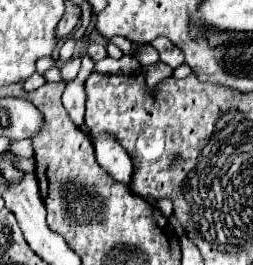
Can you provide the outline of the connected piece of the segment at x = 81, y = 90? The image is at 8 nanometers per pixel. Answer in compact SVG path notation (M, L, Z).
M85 54L77 78L71 80L71 82L67 84L67 88L65 88L65 92L63 92L63 106L67 108L71 120L73 120L77 126L83 124L83 112L85 112L85 80L89 78L91 72L93 72L93 62L91 62L91 58Z

